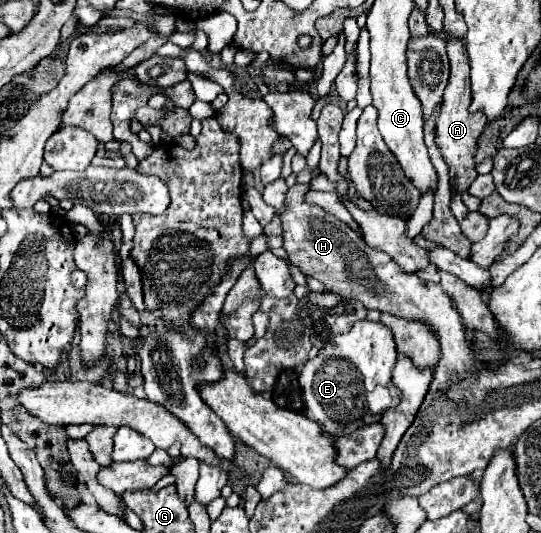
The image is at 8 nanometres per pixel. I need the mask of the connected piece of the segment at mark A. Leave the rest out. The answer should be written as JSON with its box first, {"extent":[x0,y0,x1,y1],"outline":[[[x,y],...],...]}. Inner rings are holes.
{"extent":[436,34,486,222],"outline":[[[448,34],[446,50],[448,50],[448,58],[450,58],[450,78],[448,78],[448,86],[444,92],[444,104],[440,108],[440,116],[436,120],[436,144],[438,144],[446,164],[450,168],[452,182],[458,188],[458,192],[452,196],[450,208],[452,208],[456,220],[462,222],[464,216],[468,214],[468,210],[466,210],[464,202],[460,200],[460,192],[468,190],[470,184],[478,176],[476,162],[474,162],[474,150],[478,144],[478,136],[486,128],[486,116],[484,116],[484,112],[470,112],[470,102],[472,102],[472,96],[470,96],[470,60],[466,56],[464,40],[458,40],[458,38]]]}

